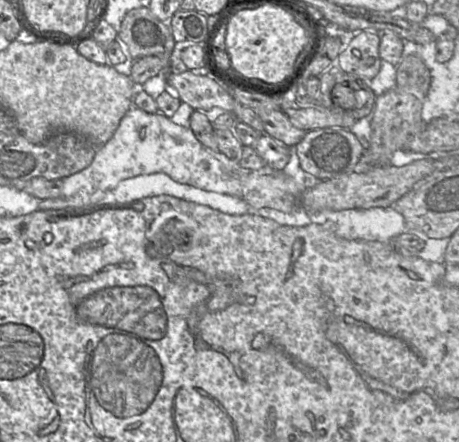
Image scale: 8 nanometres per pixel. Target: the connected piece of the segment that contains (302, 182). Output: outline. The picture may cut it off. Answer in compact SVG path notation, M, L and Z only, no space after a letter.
M135 108L135 109L130 109L125 116L122 118L117 130L113 134L113 136L110 138L109 141L107 141L104 145L100 146L97 148L97 152L95 154L95 157L92 161L92 163L85 169L72 174L70 176L61 178L62 183L63 183L63 189L62 189L62 195L58 198L50 198L50 199L45 199L40 202L38 205L38 210L59 210L59 209L64 209L64 208L86 208L86 207L97 207L98 205L109 205L109 204L100 204L100 195L96 194L97 192L105 192L106 190L109 190L116 186L118 182L124 181L129 178L136 177L138 175L149 175L153 173L164 173L168 175L172 180L182 183L182 184L187 184L190 186L193 186L195 188L199 188L202 190L206 191L213 191L213 192L218 192L218 193L223 193L223 194L228 194L232 196L239 197L243 199L245 202L247 202L251 207L254 209L260 209L260 208L272 208L276 209L285 213L290 213L295 210L304 210L302 207L300 207L300 195L306 188L310 188L315 186L320 179L317 177L313 176L312 174L309 174L308 172L305 172L302 167L300 166L299 159L297 157L297 154L295 153L295 147L291 148L291 158L289 162L286 164L286 166L282 170L278 169L273 169L269 167L268 165L264 165L263 168L260 170L252 170L250 173L248 173L245 176L229 176L220 162L219 159L212 153L209 149L207 149L205 146L199 142L199 140L195 137L193 131L190 129L190 127L182 127L180 125L177 125L173 123L170 118L166 117L162 113L148 113L142 109Z

